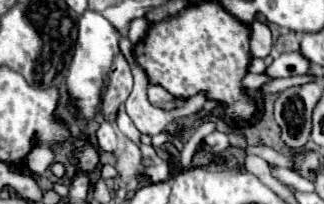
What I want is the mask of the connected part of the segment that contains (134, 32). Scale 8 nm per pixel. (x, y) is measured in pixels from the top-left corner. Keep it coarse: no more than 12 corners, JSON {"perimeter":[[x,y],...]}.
{"perimeter":[[135,18],[129,26],[129,40],[137,44],[145,38],[147,20]]}

